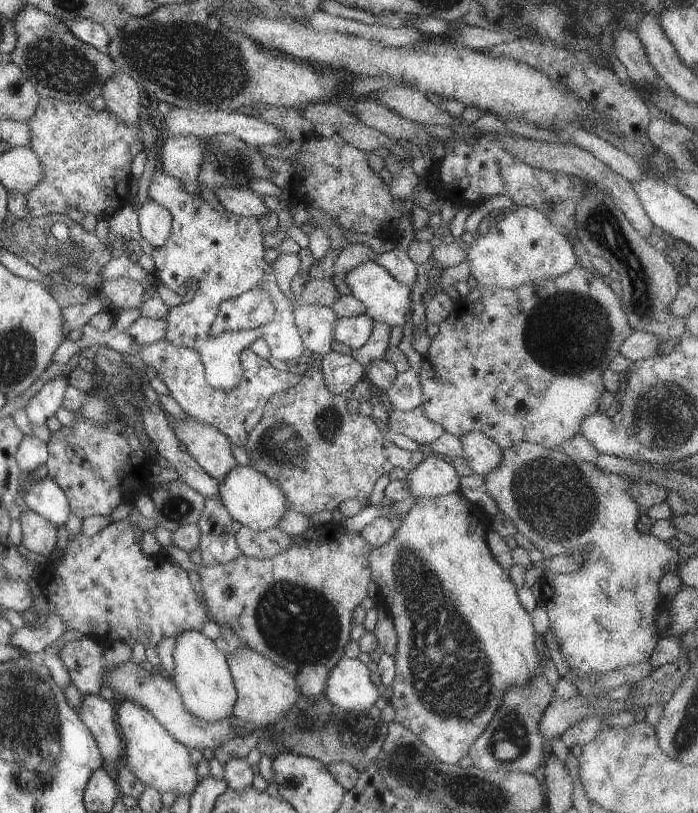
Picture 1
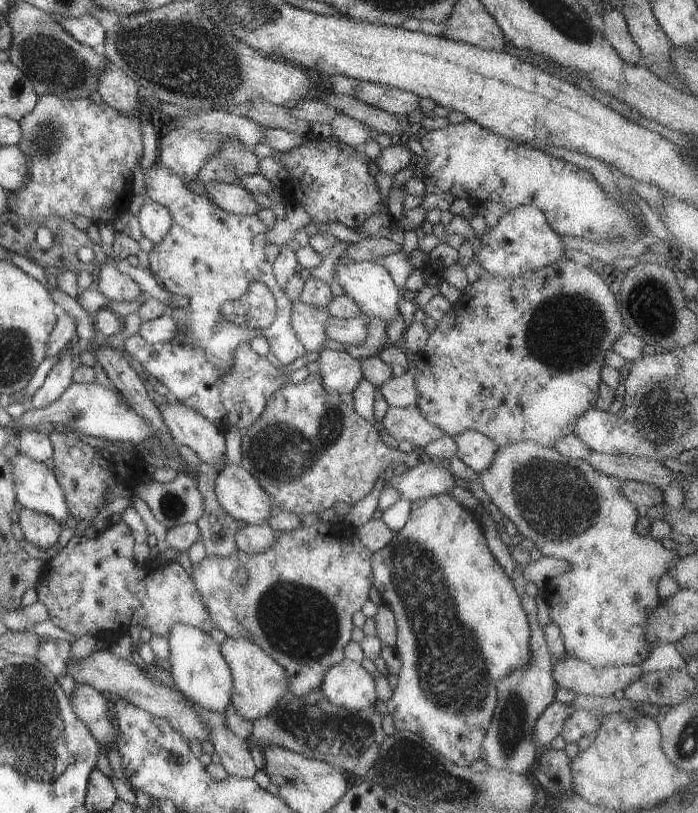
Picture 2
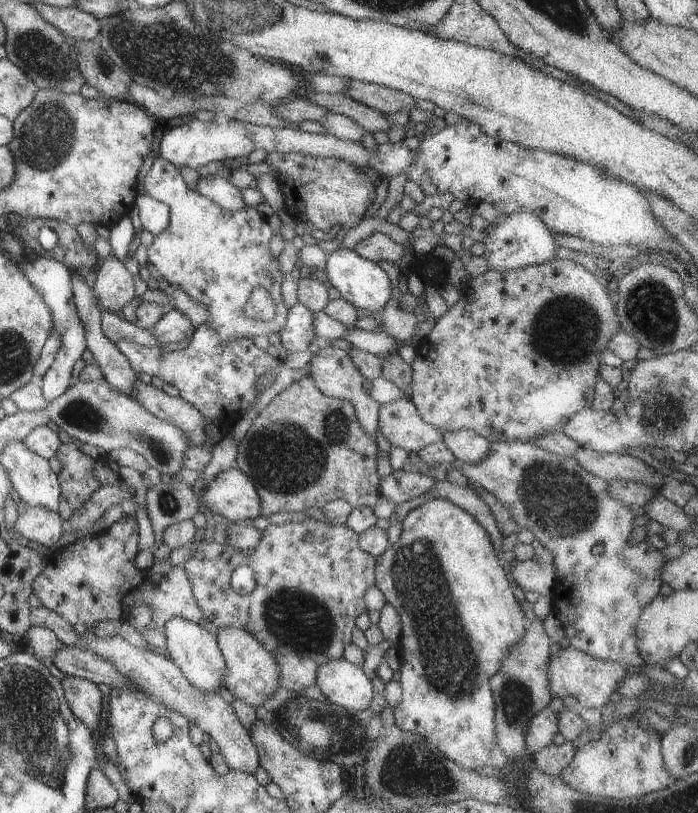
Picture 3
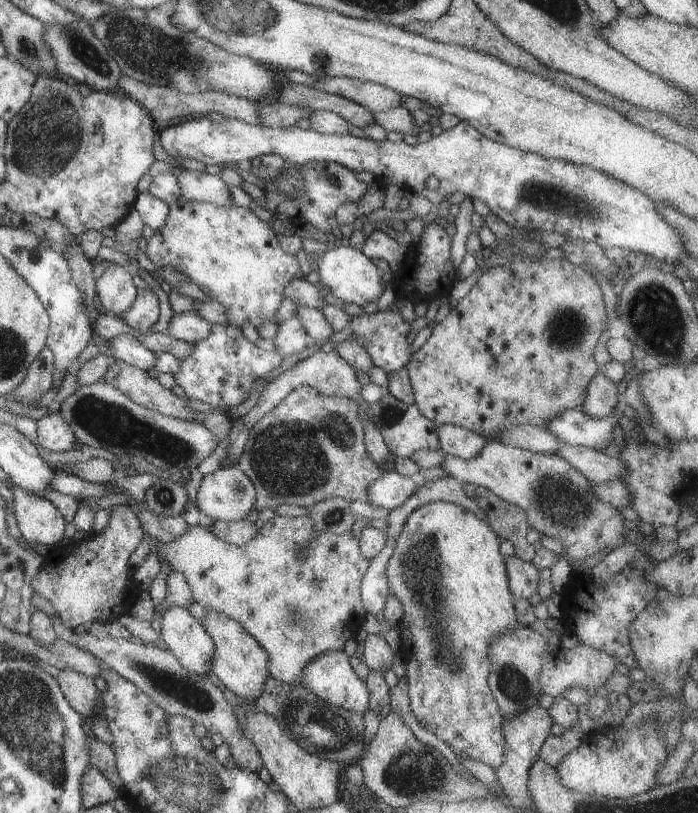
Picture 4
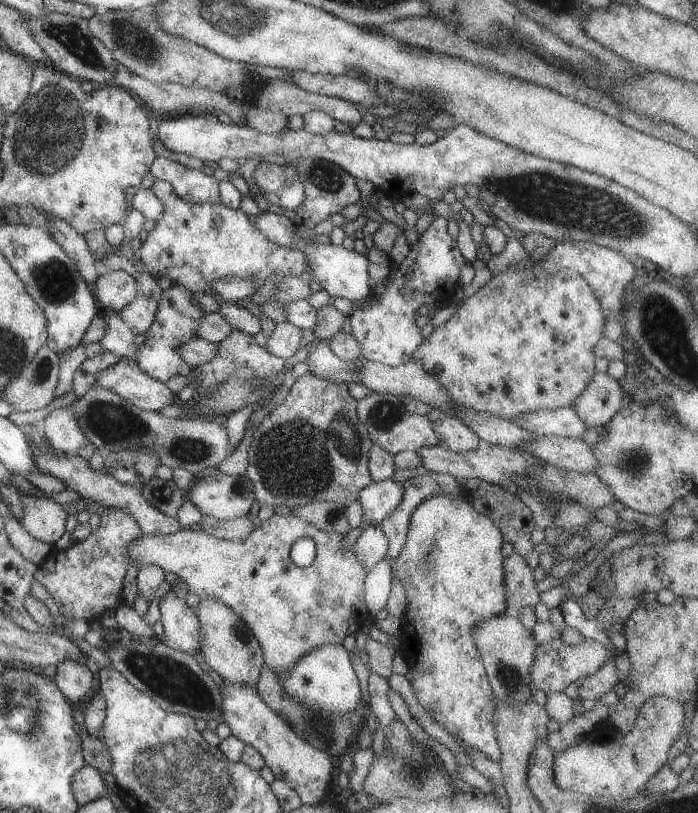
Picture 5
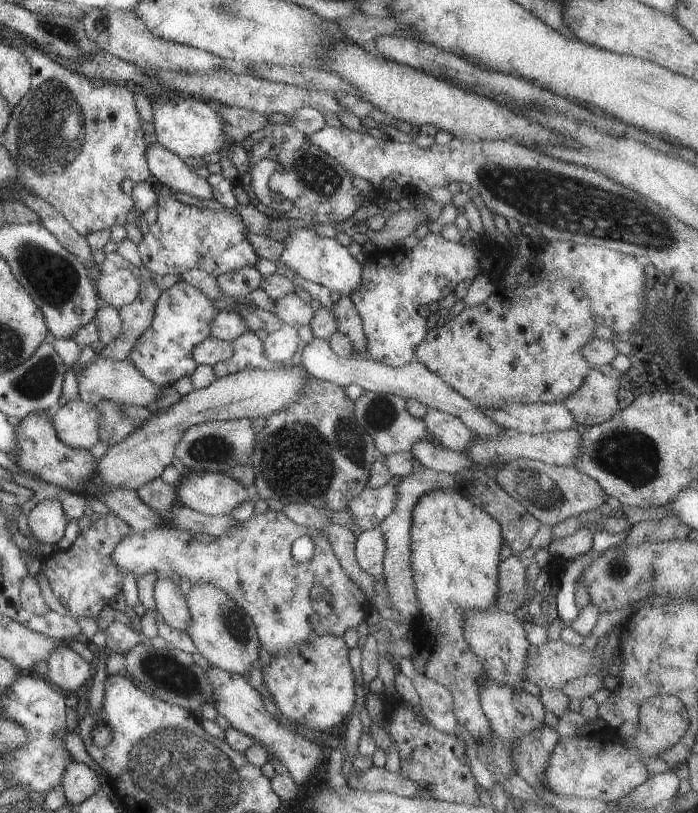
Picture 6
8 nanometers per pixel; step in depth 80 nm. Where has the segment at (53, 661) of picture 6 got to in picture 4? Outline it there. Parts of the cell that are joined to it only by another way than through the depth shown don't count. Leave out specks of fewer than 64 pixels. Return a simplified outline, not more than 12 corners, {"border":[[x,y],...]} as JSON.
{"border":[[71,669],[55,678],[69,706],[88,722],[97,700],[93,679]]}

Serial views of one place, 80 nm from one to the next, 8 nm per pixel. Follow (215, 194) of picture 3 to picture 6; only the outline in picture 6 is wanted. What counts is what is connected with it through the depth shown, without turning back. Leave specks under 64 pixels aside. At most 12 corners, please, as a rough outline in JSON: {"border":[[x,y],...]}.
{"border":[[147,143],[150,174],[171,191],[212,198],[191,162]]}

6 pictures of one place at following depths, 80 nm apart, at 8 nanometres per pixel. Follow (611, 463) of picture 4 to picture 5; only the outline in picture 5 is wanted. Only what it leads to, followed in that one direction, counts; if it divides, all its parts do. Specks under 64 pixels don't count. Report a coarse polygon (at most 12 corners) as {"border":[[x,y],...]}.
{"border":[[538,435],[523,451],[584,475],[597,458],[581,439]]}

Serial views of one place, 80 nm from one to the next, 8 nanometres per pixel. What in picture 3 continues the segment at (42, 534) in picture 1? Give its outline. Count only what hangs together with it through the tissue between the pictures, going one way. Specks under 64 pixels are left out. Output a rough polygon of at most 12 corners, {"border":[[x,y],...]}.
{"border":[[17,500],[13,530],[44,547],[56,543],[58,512]]}

